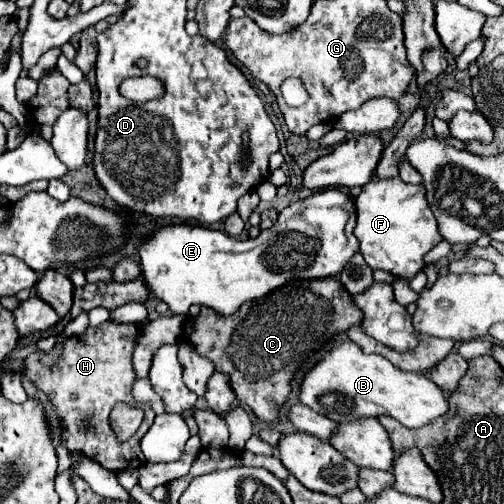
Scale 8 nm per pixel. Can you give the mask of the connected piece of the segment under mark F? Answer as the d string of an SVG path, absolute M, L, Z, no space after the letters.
M373 174L373 178L361 188L361 194L355 198L355 208L357 208L355 236L361 244L361 254L363 254L365 262L373 270L385 270L399 278L413 278L417 272L423 270L423 256L441 242L439 230L437 230L437 220L427 202L425 188L415 186L415 184L405 184L399 176L379 178L377 174Z

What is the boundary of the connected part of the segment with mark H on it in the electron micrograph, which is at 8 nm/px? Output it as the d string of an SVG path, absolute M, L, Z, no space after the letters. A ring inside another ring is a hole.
M107 320L97 328L89 326L81 336L67 338L59 366L55 368L45 368L39 364L41 352L25 358L29 380L33 380L37 388L49 394L55 410L63 418L61 436L67 440L69 452L77 450L113 472L135 470L145 464L140 442L156 415L149 405L138 403L133 398L133 384L137 380L137 374L133 370L133 350L141 334L143 332L137 324L119 324ZM115 402L127 402L145 412L141 426L127 442L119 442L109 426L109 414Z

